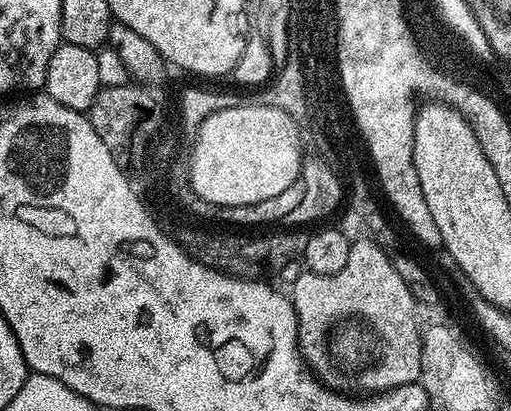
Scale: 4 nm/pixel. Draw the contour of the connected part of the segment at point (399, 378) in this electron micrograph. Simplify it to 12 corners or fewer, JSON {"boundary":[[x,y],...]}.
{"boundary":[[374,239],[290,289],[299,350],[333,392],[421,374],[409,286]]}

